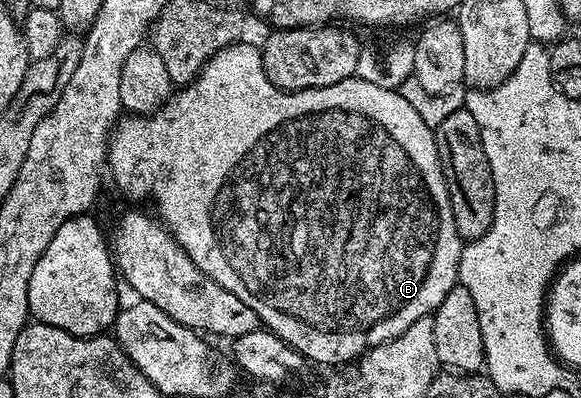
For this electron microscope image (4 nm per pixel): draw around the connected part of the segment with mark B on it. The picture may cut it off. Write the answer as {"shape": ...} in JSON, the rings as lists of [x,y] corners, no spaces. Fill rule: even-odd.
{"shape":[[[238,43],[228,45],[226,49],[221,49],[217,54],[207,62],[199,71],[199,75],[191,84],[180,86],[170,96],[161,108],[156,109],[154,113],[148,115],[125,115],[114,124],[112,133],[109,134],[109,156],[107,158],[107,169],[111,174],[113,172],[113,181],[126,193],[129,197],[150,197],[157,204],[155,210],[156,216],[162,225],[168,229],[171,236],[179,243],[179,247],[183,247],[183,251],[187,251],[187,255],[191,259],[191,263],[195,263],[195,267],[199,267],[199,271],[203,271],[211,279],[215,279],[215,283],[219,283],[219,287],[223,287],[227,291],[231,291],[231,295],[235,295],[235,299],[243,299],[243,303],[247,307],[251,307],[251,311],[255,311],[255,315],[259,315],[262,326],[269,329],[275,335],[279,335],[279,339],[283,339],[291,347],[295,347],[304,355],[306,362],[313,363],[318,361],[321,365],[329,365],[328,367],[340,367],[348,362],[356,361],[369,349],[379,347],[383,343],[387,343],[391,339],[395,339],[399,335],[403,335],[403,331],[407,331],[407,327],[411,327],[411,323],[415,323],[419,319],[428,317],[437,312],[439,303],[443,303],[443,299],[447,299],[447,295],[456,285],[459,284],[457,279],[457,268],[459,267],[459,259],[461,258],[461,250],[463,248],[463,239],[459,235],[459,231],[455,227],[455,215],[451,211],[451,199],[447,191],[447,183],[445,176],[441,170],[441,160],[437,154],[437,139],[434,130],[423,121],[418,111],[415,111],[411,104],[403,99],[397,89],[388,89],[387,87],[377,86],[375,83],[365,82],[359,76],[348,77],[343,79],[343,83],[331,83],[331,87],[319,87],[318,89],[277,89],[275,83],[271,83],[271,79],[267,79],[267,71],[263,71],[263,63],[261,62],[260,48],[255,44],[245,45],[246,43]]]}

